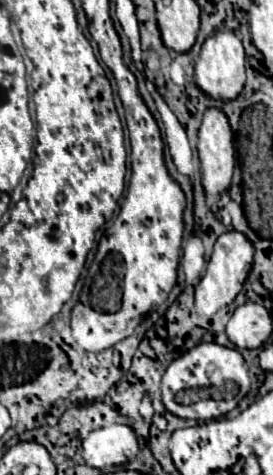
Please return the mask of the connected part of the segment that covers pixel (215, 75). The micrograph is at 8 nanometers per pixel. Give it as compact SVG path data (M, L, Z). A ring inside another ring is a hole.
M215 32L211 38L205 40L199 60L195 62L195 84L197 88L213 100L235 100L247 82L245 76L245 50L241 40L233 32Z

